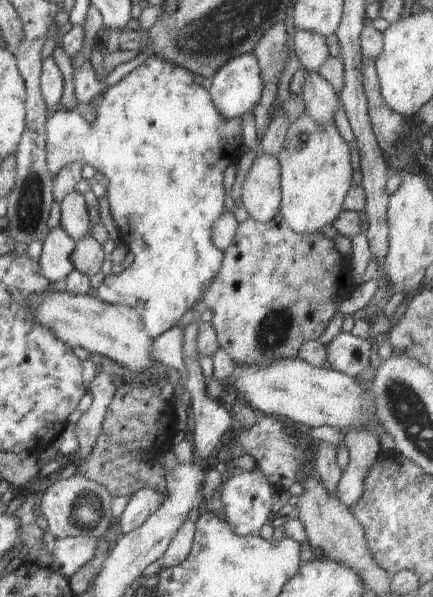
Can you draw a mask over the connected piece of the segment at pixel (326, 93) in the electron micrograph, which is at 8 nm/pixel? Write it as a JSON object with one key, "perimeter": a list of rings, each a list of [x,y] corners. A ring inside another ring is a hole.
{"perimeter":[[[306,70],[303,91],[300,96],[308,113],[317,123],[334,123],[337,106],[337,92],[333,86],[316,71]]]}

